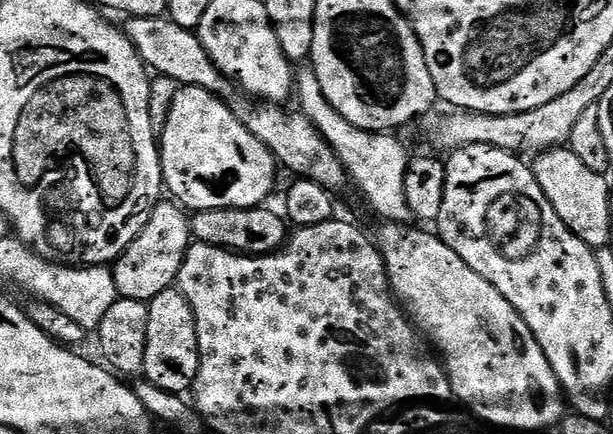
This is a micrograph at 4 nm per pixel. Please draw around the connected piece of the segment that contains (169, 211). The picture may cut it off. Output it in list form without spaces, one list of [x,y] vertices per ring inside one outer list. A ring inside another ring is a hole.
[[[161,200],[152,209],[146,228],[142,228],[139,236],[111,267],[117,295],[130,300],[151,302],[154,296],[158,296],[158,292],[169,289],[175,283],[182,268],[182,260],[192,241],[189,215],[175,201]]]

